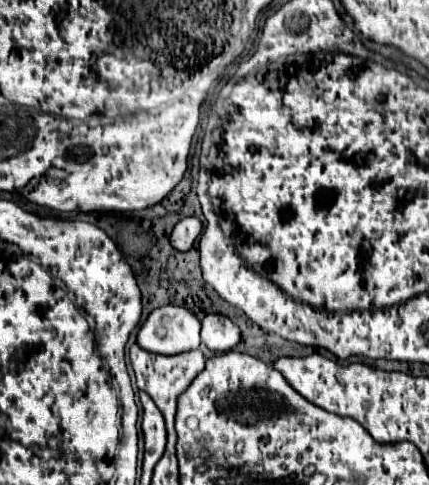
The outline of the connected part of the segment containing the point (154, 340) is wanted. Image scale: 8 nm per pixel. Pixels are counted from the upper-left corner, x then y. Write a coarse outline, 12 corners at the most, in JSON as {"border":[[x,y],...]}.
{"border":[[163,306],[137,332],[147,352],[199,348],[201,321],[183,306]]}

